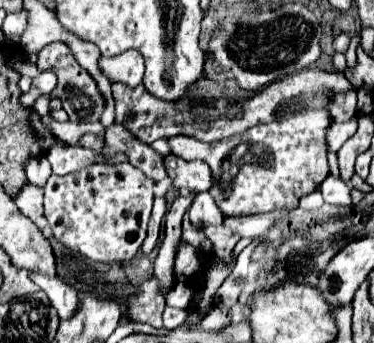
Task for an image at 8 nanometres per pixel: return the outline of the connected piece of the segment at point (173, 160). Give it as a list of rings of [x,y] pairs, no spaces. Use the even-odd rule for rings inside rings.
[[[173,154],[165,156],[163,160],[165,170],[169,174],[169,178],[173,180],[175,188],[189,188],[191,192],[201,192],[201,190],[209,190],[211,186],[211,170],[205,162],[201,160],[181,160]]]

